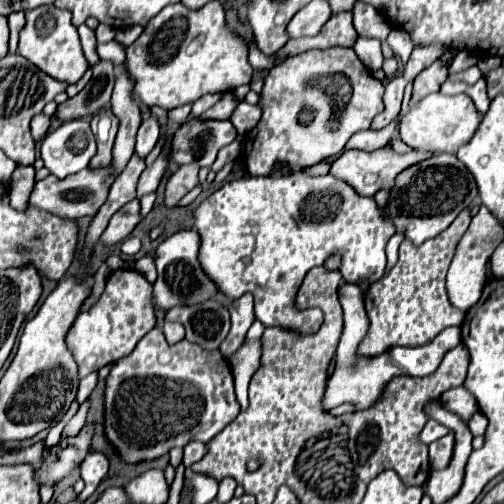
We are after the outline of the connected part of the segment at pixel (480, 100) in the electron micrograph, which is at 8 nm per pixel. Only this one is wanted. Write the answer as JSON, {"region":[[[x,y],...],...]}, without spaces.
{"region":[[[481,77],[476,83],[476,102],[474,102],[476,109],[481,114],[488,112],[490,106],[490,98],[487,94],[487,83],[484,77]]]}

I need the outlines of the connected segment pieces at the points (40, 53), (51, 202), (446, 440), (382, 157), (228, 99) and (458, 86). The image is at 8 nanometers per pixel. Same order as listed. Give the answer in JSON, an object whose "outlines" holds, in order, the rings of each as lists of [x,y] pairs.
{"outlines":[[[[54,4],[50,6],[40,6],[34,8],[32,12],[26,12],[26,24],[20,30],[20,42],[18,42],[18,54],[28,58],[34,66],[38,66],[42,72],[50,74],[56,80],[74,84],[82,78],[82,74],[88,68],[88,62],[84,58],[78,30],[70,22],[70,12],[64,12],[56,8]]],[[[86,168],[76,176],[68,176],[68,180],[56,180],[56,176],[46,176],[34,184],[34,190],[30,194],[30,204],[38,210],[70,220],[76,220],[80,216],[94,216],[98,208],[104,204],[110,184],[112,184],[110,168],[100,168],[100,170]]],[[[448,432],[440,440],[430,444],[430,466],[432,470],[444,470],[452,460],[452,448],[454,448],[454,436]]],[[[346,150],[342,156],[338,156],[332,164],[330,164],[330,174],[336,176],[338,180],[344,180],[346,184],[350,184],[358,194],[362,196],[374,196],[380,188],[390,190],[394,186],[394,178],[398,172],[402,172],[404,168],[408,168],[410,164],[416,164],[420,160],[430,158],[428,152],[418,152],[412,150],[408,154],[396,154],[390,150],[374,150],[374,152],[364,152],[364,150]]],[[[226,92],[226,94],[222,94],[222,98],[220,98],[210,110],[206,110],[202,116],[204,116],[204,118],[220,118],[220,120],[230,118],[232,112],[236,110],[236,104],[238,104],[236,96],[234,96],[232,92]]],[[[444,82],[440,88],[440,94],[462,94],[466,92],[470,86],[464,82]]]]}

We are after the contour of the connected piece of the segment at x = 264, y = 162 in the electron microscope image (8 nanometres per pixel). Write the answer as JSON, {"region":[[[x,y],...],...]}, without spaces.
{"region":[[[328,48],[328,50],[308,50],[300,56],[286,58],[276,64],[264,80],[264,88],[260,94],[262,118],[248,138],[248,146],[244,148],[244,166],[252,176],[268,176],[276,162],[290,164],[294,172],[306,166],[314,166],[322,160],[336,158],[348,144],[350,136],[358,130],[368,130],[376,114],[384,110],[384,84],[374,78],[370,70],[360,62],[352,48]]]}

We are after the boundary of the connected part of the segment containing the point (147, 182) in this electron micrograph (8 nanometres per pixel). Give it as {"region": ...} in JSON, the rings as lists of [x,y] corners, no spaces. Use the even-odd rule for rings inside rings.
{"region":[[[160,154],[158,160],[156,160],[150,168],[146,168],[146,170],[142,172],[142,176],[140,176],[140,180],[138,180],[138,188],[136,188],[136,198],[138,198],[138,200],[140,200],[142,196],[150,194],[150,192],[156,192],[156,188],[158,188],[158,184],[160,184],[160,178],[164,176],[166,166],[168,166],[168,162],[166,162],[164,154]]]}

